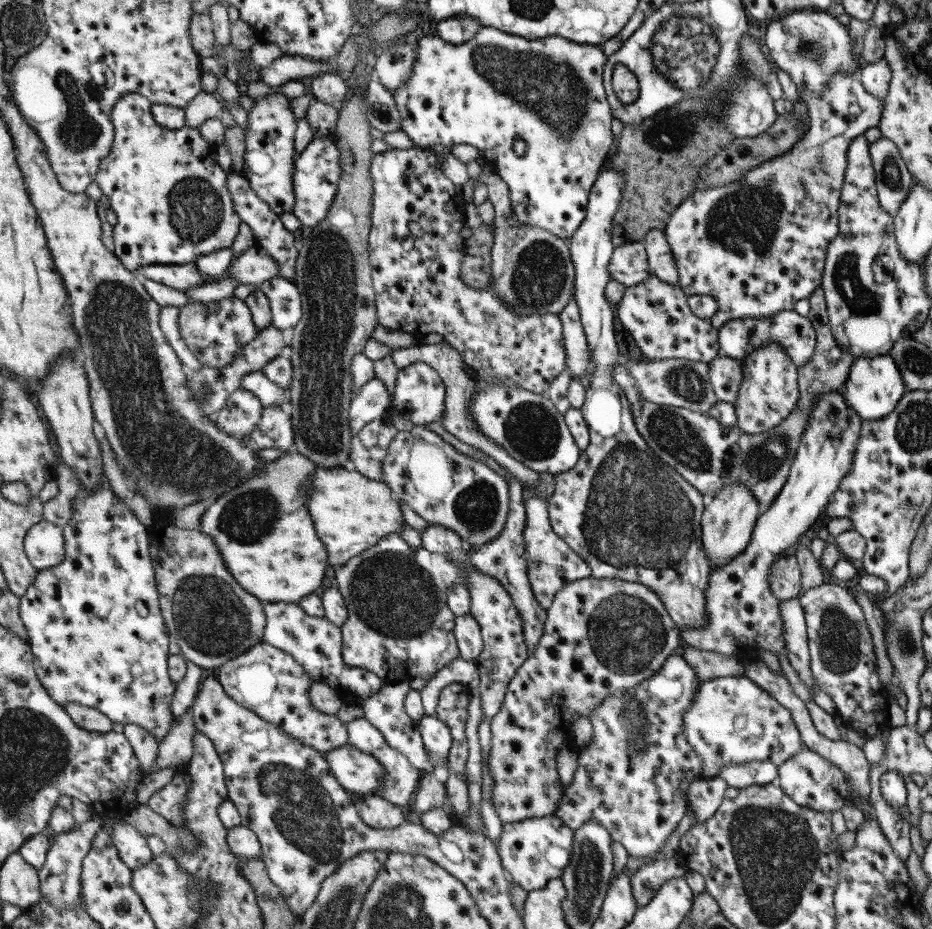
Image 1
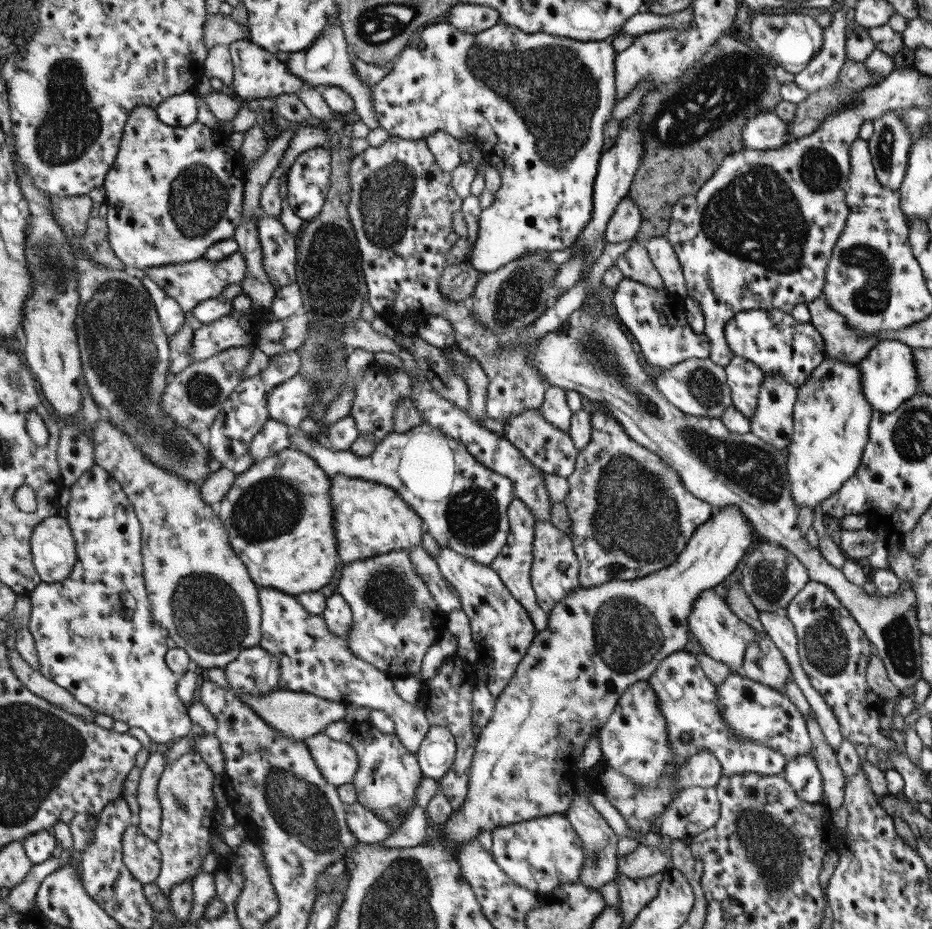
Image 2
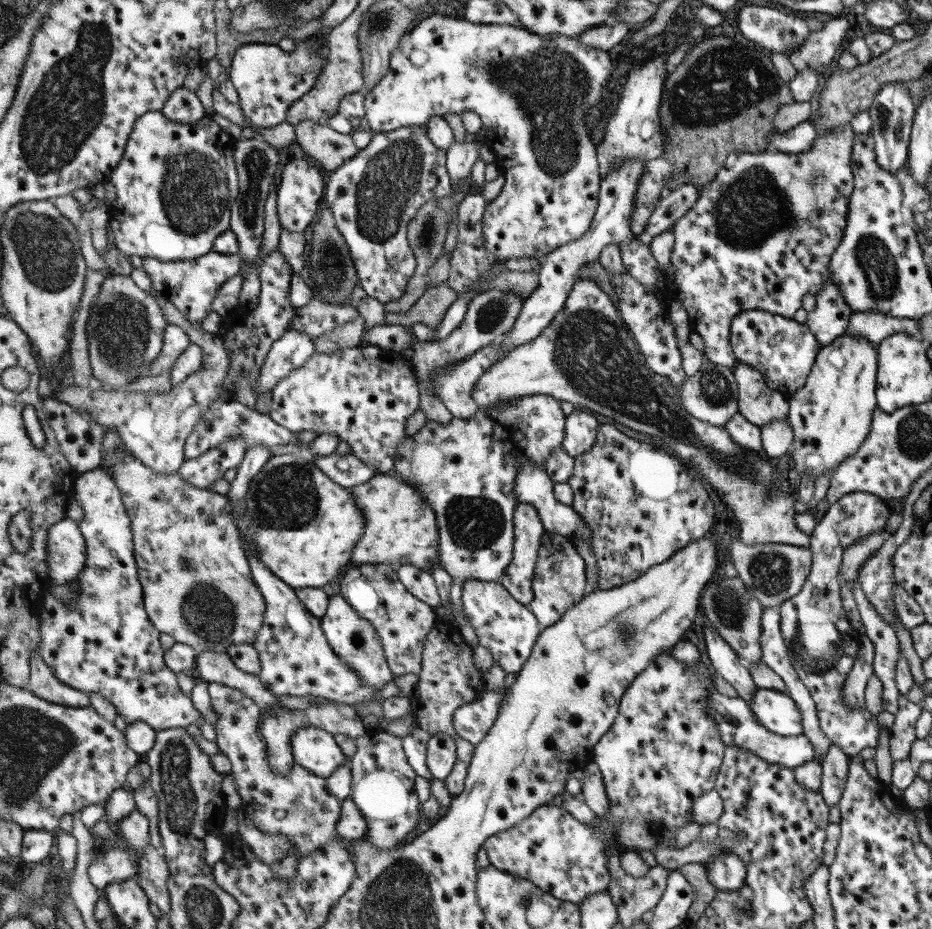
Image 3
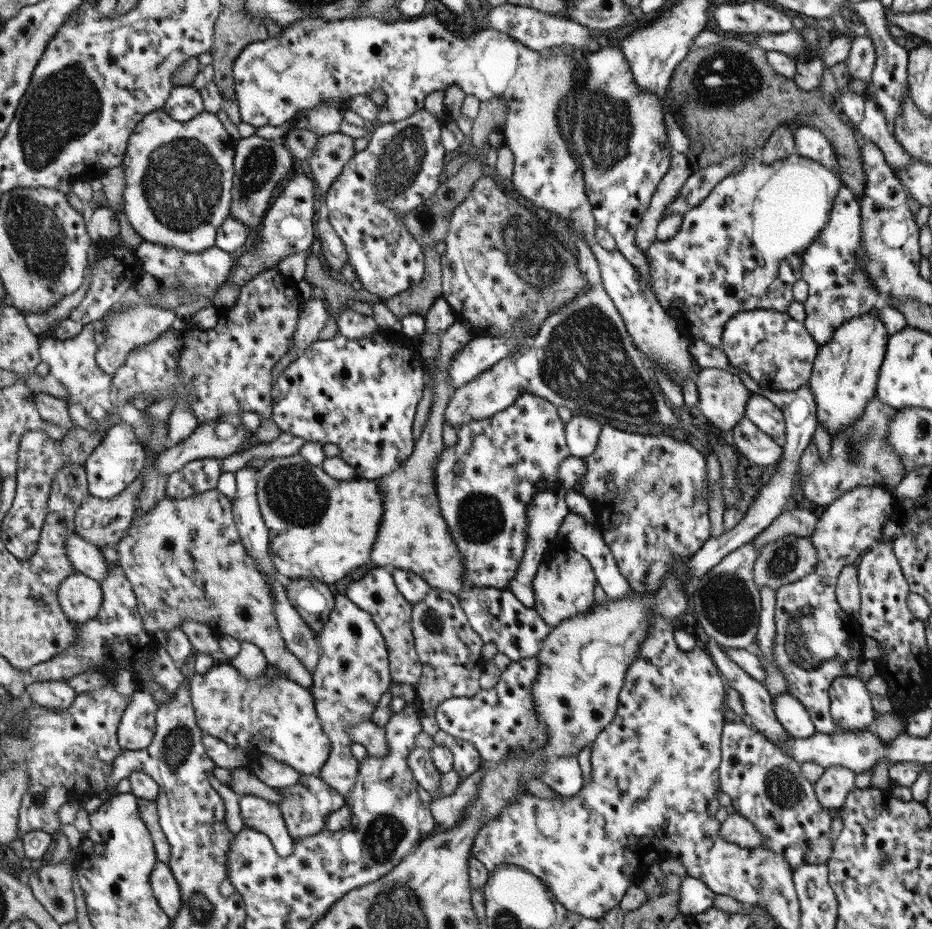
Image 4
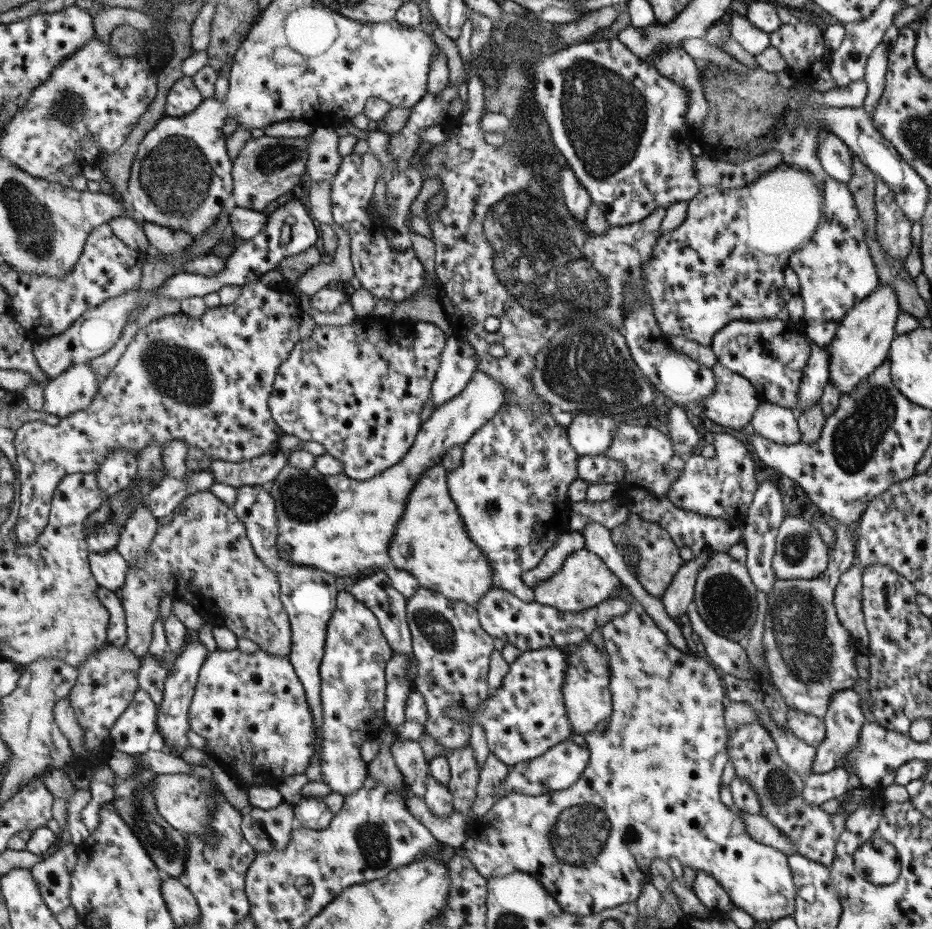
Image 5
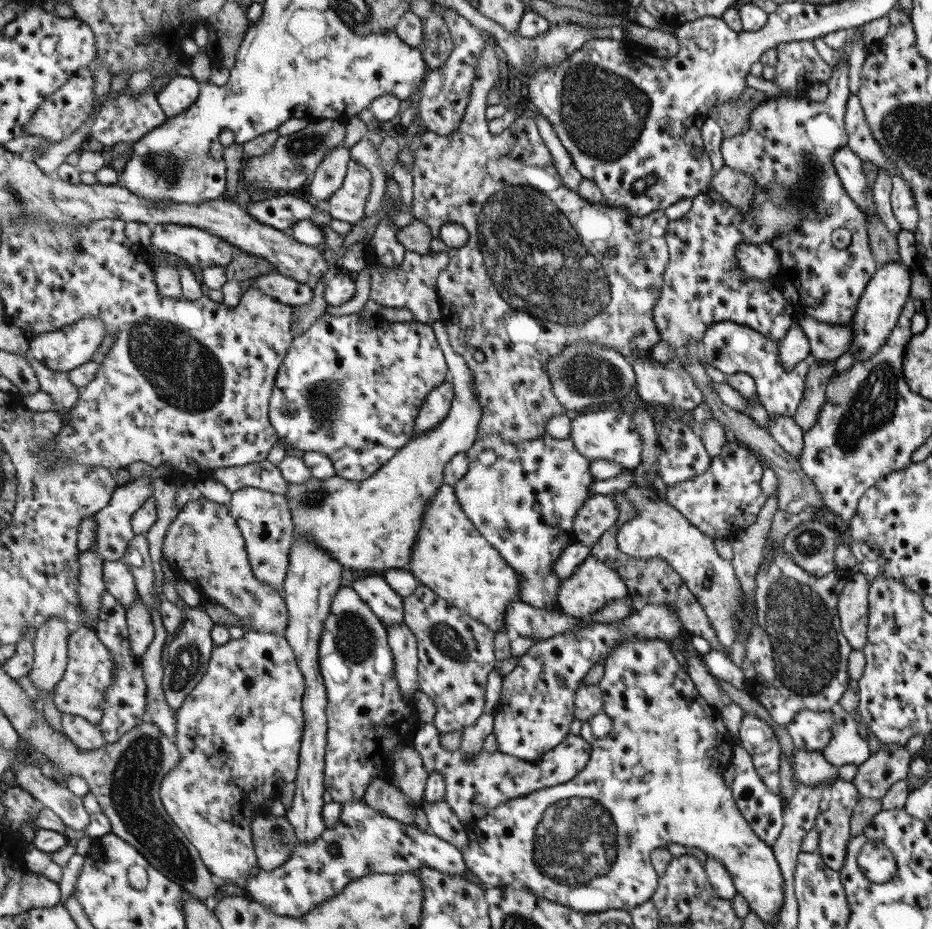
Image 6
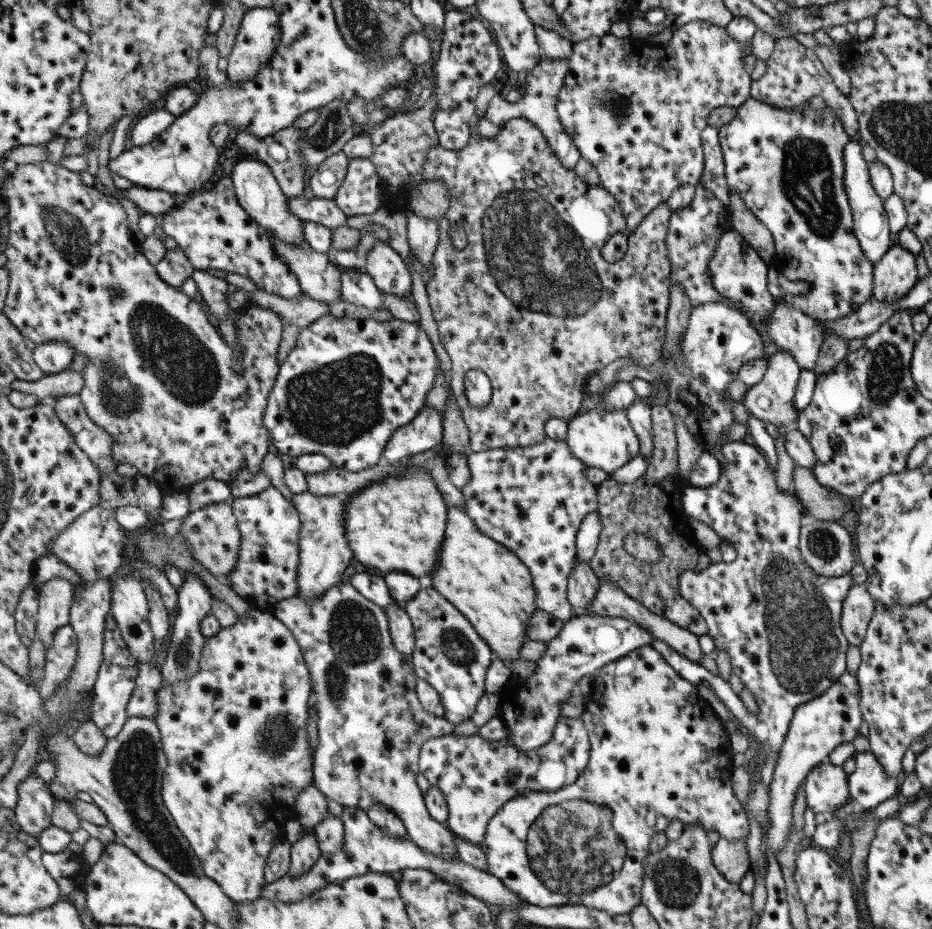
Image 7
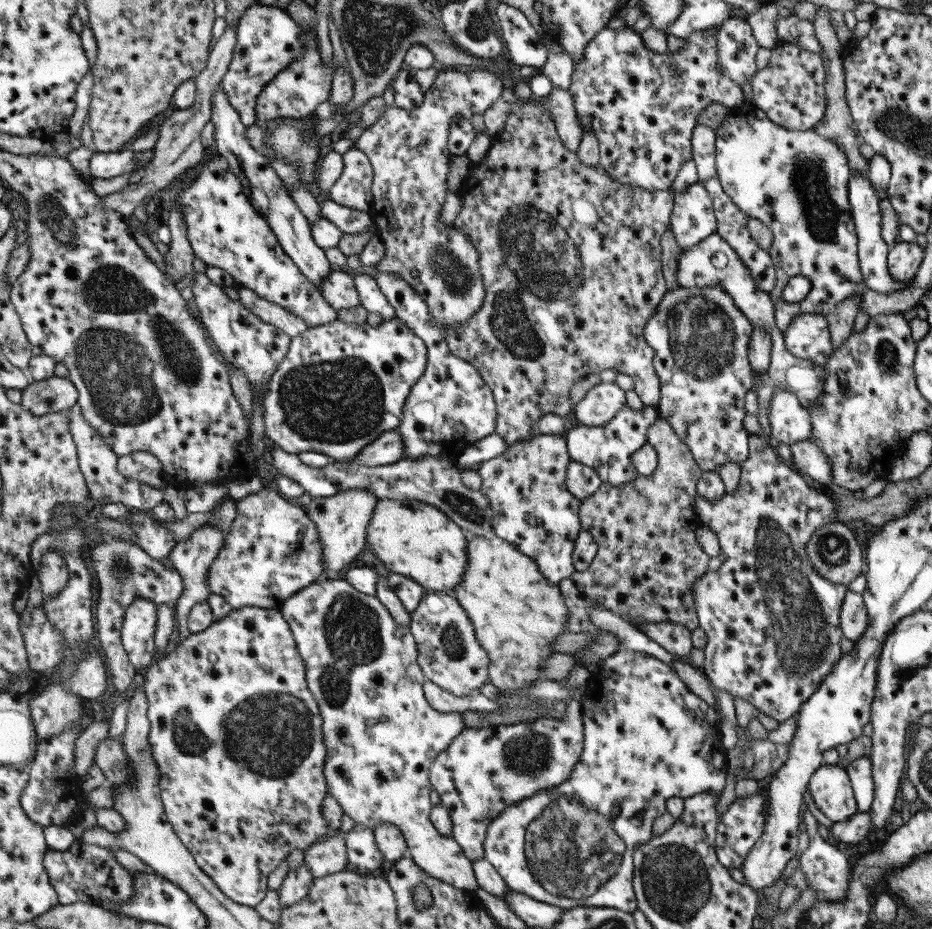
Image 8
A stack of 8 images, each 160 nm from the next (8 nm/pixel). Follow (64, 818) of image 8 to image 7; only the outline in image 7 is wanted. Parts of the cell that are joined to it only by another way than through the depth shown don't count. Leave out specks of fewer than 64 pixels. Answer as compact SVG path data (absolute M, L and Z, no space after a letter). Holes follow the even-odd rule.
M37 774L26 779L18 787L18 793L17 820L25 832L39 838L46 828L53 825L53 811L58 797Z

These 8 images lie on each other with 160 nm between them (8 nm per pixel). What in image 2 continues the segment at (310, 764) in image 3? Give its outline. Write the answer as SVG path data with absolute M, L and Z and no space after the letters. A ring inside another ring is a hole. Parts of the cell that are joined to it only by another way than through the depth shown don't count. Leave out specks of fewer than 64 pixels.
M317 733L306 740L315 763L327 781L338 787L355 784L359 774L359 754L354 745L331 740L325 733Z

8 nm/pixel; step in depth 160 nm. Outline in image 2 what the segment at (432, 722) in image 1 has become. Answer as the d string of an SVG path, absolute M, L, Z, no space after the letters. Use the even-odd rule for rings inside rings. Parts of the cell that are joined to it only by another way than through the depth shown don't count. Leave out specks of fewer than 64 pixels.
M430 727L417 756L424 777L437 781L443 779L457 757L455 736L447 727Z

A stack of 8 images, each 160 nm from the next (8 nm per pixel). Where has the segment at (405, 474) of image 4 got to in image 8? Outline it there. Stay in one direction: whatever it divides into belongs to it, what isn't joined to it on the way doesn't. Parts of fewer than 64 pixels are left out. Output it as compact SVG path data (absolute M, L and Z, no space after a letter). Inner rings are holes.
M495 536L488 537L469 537L469 547L468 553L470 554L470 562L468 562L466 576L458 588L456 588L456 596L463 608L466 608L467 614L471 617L474 622L476 632L478 635L479 642L486 648L487 656L489 657L489 675L488 682L491 683L500 692L512 692L512 690L522 690L522 688L527 688L534 682L542 678L539 673L539 667L545 662L546 658L549 658L554 652L552 649L552 642L557 638L562 632L567 631L567 619L568 610L562 596L560 595L560 590L558 585L550 585L548 580L542 575L539 570L538 565L535 564L531 557L528 557L525 553L519 552L510 542L501 540L501 538Z

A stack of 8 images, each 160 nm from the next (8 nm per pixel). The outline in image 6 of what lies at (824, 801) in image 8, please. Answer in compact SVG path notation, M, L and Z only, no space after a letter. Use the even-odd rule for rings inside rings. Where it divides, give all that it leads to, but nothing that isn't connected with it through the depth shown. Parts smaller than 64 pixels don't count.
M793 748L793 778L809 787L837 781L837 767L823 760L820 752Z

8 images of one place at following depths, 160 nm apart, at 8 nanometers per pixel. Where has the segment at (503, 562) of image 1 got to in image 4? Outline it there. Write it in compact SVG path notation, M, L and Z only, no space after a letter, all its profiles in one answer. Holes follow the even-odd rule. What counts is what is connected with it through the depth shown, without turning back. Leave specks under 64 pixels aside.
M556 486L555 490L539 492L532 498L532 502L527 508L527 535L526 546L523 559L521 560L519 571L512 578L508 588L517 600L526 607L534 606L533 580L534 574L542 560L545 560L550 549L550 540L557 536L559 525L565 516L568 515L568 508L565 506L564 489Z

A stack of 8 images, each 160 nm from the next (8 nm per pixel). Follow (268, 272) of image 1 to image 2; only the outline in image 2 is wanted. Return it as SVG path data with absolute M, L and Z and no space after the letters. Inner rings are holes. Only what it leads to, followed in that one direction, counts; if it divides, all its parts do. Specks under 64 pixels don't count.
M239 250L225 260L219 260L216 264L204 258L191 263L147 268L144 272L147 277L151 278L158 286L161 286L166 294L175 298L183 311L189 313L205 300L220 299L223 292L231 284L245 282L247 278L247 261L245 261L245 257Z

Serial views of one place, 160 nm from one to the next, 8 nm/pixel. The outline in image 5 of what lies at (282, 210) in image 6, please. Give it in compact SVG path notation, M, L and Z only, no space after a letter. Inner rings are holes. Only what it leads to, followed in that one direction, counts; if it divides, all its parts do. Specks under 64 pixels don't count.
M233 206L229 215L228 230L233 230L233 234L241 240L251 240L267 226L272 209L273 206L265 211Z

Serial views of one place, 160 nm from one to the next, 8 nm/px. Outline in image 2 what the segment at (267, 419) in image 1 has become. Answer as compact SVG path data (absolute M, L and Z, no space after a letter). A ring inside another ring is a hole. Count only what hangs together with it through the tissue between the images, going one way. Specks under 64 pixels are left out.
M270 418L263 430L253 439L250 456L253 462L261 462L266 458L278 455L286 448L292 448L293 429L287 424L283 424L274 418Z

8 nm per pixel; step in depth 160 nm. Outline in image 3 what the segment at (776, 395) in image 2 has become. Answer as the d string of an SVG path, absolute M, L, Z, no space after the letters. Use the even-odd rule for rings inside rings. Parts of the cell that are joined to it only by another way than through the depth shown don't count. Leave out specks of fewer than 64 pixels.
M785 418L772 420L760 427L762 448L771 460L788 452L792 443L792 428Z

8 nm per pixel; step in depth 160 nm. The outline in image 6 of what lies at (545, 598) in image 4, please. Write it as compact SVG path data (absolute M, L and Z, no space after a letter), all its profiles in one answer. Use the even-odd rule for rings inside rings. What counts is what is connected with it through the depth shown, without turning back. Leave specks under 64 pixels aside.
M589 554L569 578L560 580L560 587L556 592L556 604L557 609L567 616L586 618L603 608L608 602L626 598L626 596L628 592L619 575Z

